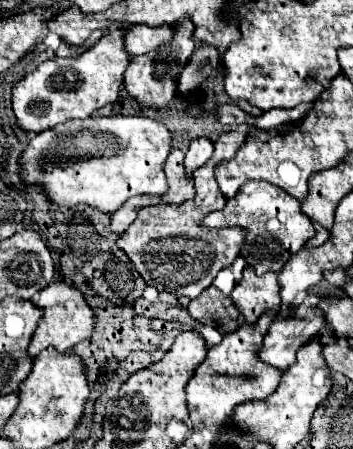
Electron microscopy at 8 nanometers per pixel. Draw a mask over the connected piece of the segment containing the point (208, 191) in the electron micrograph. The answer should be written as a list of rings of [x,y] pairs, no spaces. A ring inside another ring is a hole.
[[[244,122],[238,124],[236,130],[222,132],[214,146],[212,158],[200,166],[196,174],[196,198],[192,202],[186,202],[182,206],[174,204],[160,204],[160,206],[148,206],[138,212],[138,218],[132,222],[132,226],[120,236],[118,246],[130,256],[136,270],[144,278],[148,286],[154,286],[160,292],[174,292],[178,296],[196,298],[204,288],[212,284],[216,274],[230,266],[234,258],[240,254],[240,248],[244,246],[244,228],[204,228],[200,226],[200,220],[212,212],[220,210],[226,204],[224,194],[220,192],[212,166],[218,166],[222,160],[232,160],[236,152],[242,148],[244,140],[248,140],[250,130],[254,124]]]

